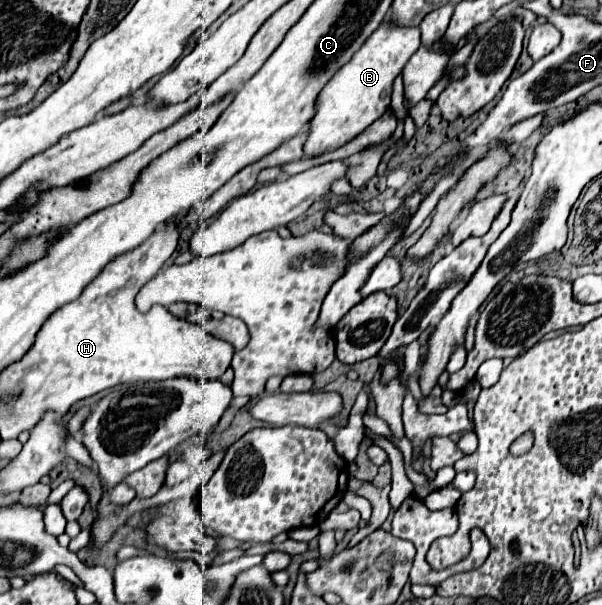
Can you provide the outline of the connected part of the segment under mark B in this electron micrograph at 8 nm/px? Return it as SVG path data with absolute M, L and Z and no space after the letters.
M384 21L372 37L360 47L360 53L352 57L338 73L328 81L316 99L316 115L308 123L308 137L304 143L302 159L316 159L346 145L352 137L362 133L374 123L388 107L392 95L392 83L408 63L408 59L420 47L420 29L400 29Z

